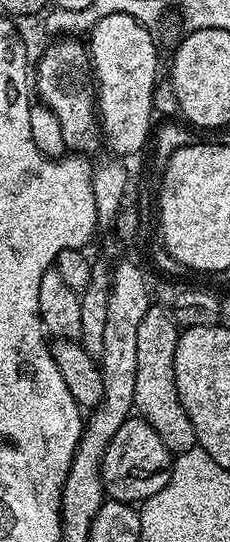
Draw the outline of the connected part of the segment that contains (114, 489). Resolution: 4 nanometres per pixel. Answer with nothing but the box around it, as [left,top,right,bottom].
[99,418,173,504]

